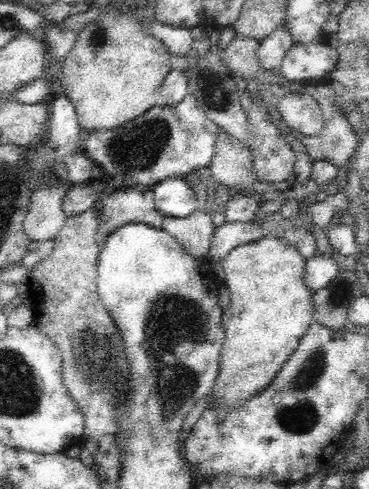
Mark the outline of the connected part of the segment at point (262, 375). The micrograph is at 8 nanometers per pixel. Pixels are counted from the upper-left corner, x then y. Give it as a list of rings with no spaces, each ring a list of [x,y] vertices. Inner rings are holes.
[[[270,233],[257,242],[236,246],[220,260],[221,268],[224,270],[223,283],[228,288],[232,304],[222,314],[224,342],[221,348],[218,376],[211,396],[208,397],[206,408],[226,409],[226,411],[240,408],[250,400],[250,397],[256,396],[257,392],[274,380],[278,371],[296,350],[300,339],[313,322],[314,314],[313,292],[306,287],[303,279],[306,261],[286,237],[275,233]]]

